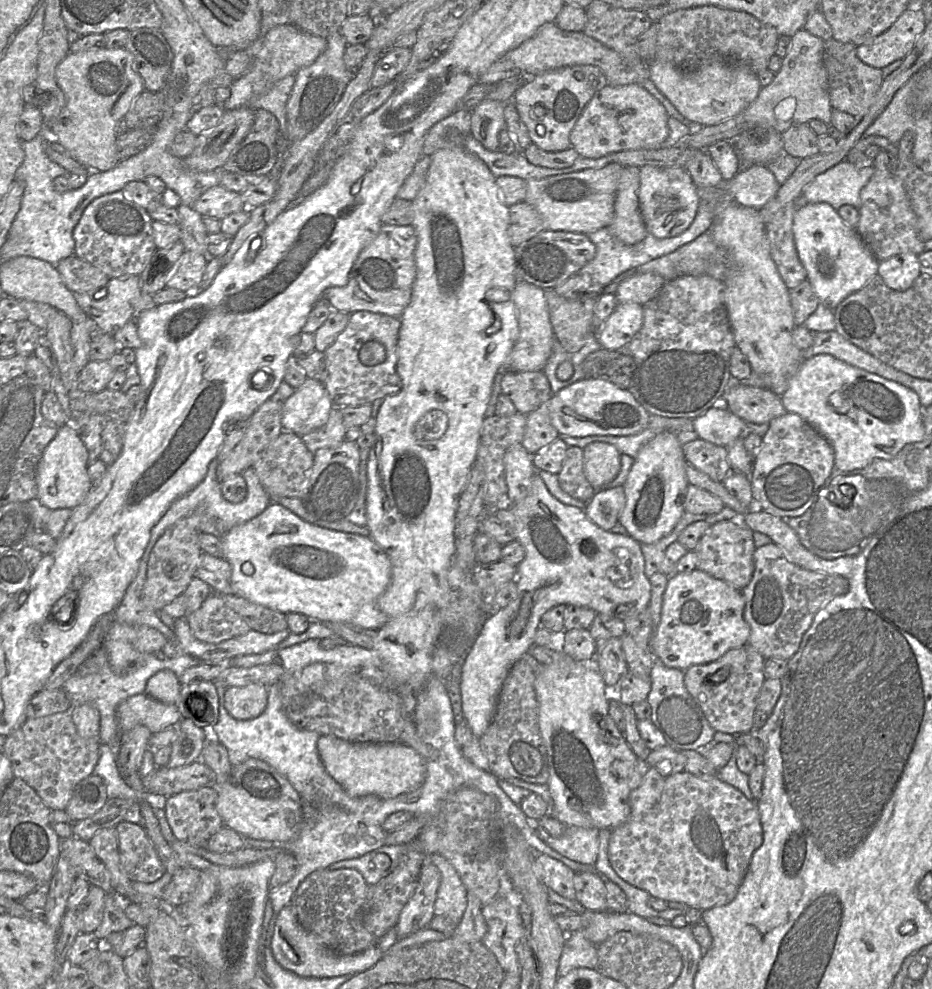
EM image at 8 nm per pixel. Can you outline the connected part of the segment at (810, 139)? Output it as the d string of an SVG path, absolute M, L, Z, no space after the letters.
M808 124L790 127L781 133L785 151L789 155L800 159L812 157L820 153L818 138Z

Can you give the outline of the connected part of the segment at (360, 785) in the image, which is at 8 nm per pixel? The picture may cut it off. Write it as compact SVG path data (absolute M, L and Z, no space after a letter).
M324 735L319 738L317 749L327 772L350 796L359 797L373 794L384 798L392 798L419 789L426 779L425 759L415 749L401 742L360 743L340 739L332 735Z

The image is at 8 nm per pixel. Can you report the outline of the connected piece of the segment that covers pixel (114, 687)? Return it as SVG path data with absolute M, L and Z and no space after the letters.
M105 645L100 646L87 660L79 666L80 672L74 673L66 680L62 689L67 694L71 708L91 704L96 707L100 713L100 744L109 744L115 754L115 761L119 755L119 731L116 720L116 709L127 698L143 694L145 692L147 681L150 677L163 669L169 669L179 678L187 669L197 666L202 661L190 655L179 655L165 660L158 659L155 654L148 654L140 663L136 663L132 669L126 673L116 673L112 670Z

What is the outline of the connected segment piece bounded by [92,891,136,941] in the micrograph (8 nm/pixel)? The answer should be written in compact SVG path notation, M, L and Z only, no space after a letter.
M118 892L106 894L103 919L100 926L95 930L96 937L102 941L112 932L124 932L136 925L126 914L126 908L131 901Z

